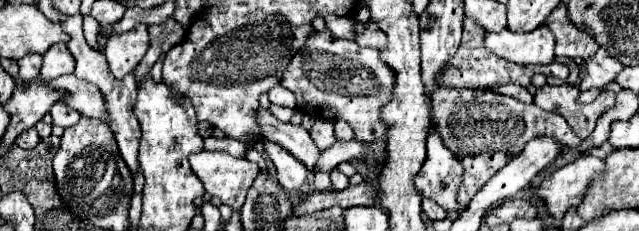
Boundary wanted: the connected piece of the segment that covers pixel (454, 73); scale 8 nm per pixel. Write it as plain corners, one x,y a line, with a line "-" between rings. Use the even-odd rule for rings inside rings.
465,18
465,24
463,24
463,40
461,40
461,46
457,50
457,54
449,60
447,64
447,74
443,76
443,84
445,86
451,86
451,88
491,88
493,84
519,84
519,86
529,86
531,82
531,76
533,74
545,74
545,76
555,76
555,78
567,78
569,76
569,68
567,64
563,62
557,62
553,60
549,66
519,66
519,64
513,64
509,60
503,60
495,54
491,54
485,46
483,46
483,38
485,38
485,30
475,24
473,20

